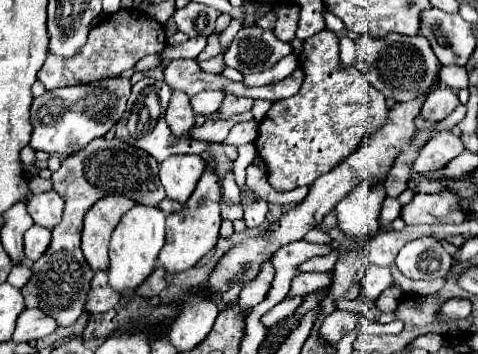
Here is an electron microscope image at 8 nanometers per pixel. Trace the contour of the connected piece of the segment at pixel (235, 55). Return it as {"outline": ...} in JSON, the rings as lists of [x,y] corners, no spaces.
{"outline":[[[257,25],[243,27],[231,45],[223,53],[223,61],[229,67],[235,67],[243,75],[259,73],[267,67],[273,67],[285,55],[289,55],[293,47],[289,43],[281,43],[273,31],[265,31]]]}

